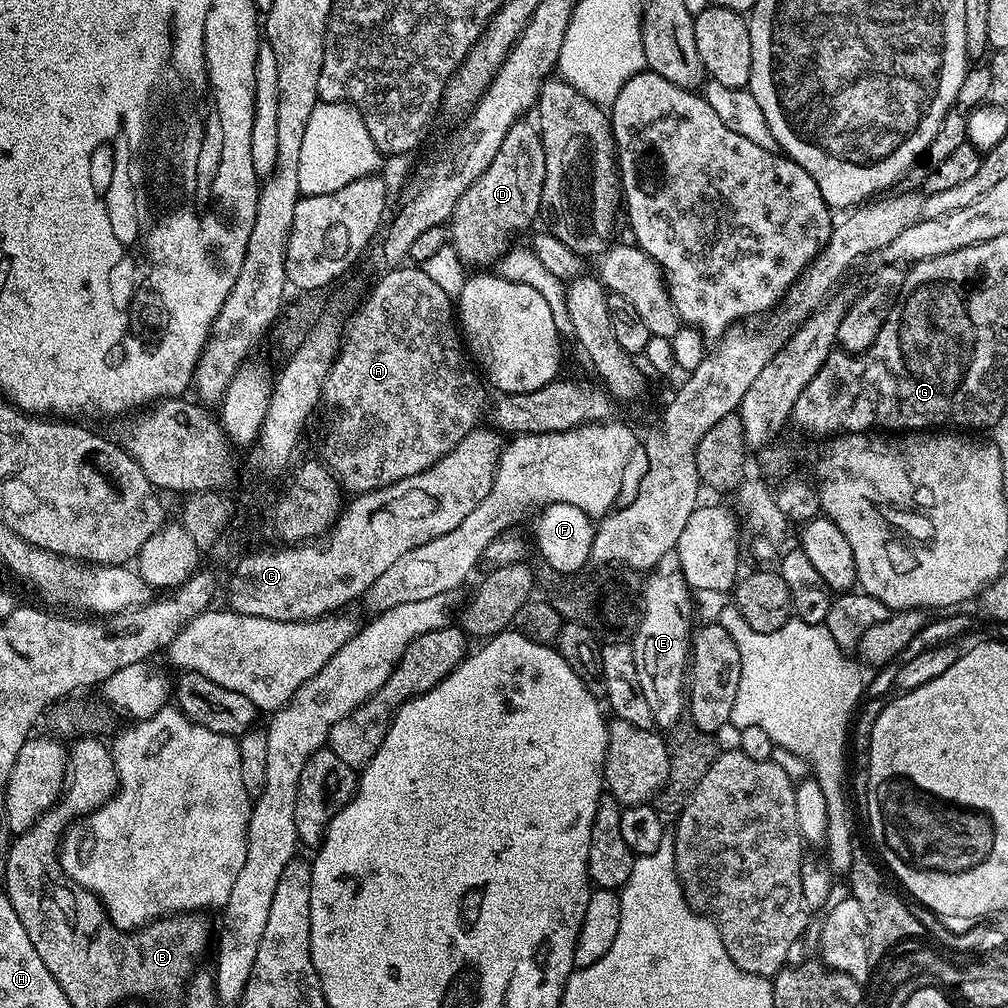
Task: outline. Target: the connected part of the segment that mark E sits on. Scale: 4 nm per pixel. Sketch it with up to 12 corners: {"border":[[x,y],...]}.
{"border":[[675,554],[642,584],[634,637],[652,723],[686,712],[694,635],[691,595]]}

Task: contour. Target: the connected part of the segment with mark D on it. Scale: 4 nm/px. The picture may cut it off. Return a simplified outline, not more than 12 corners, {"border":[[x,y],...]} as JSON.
{"border":[[521,118],[450,221],[476,270],[541,215],[546,158]]}

